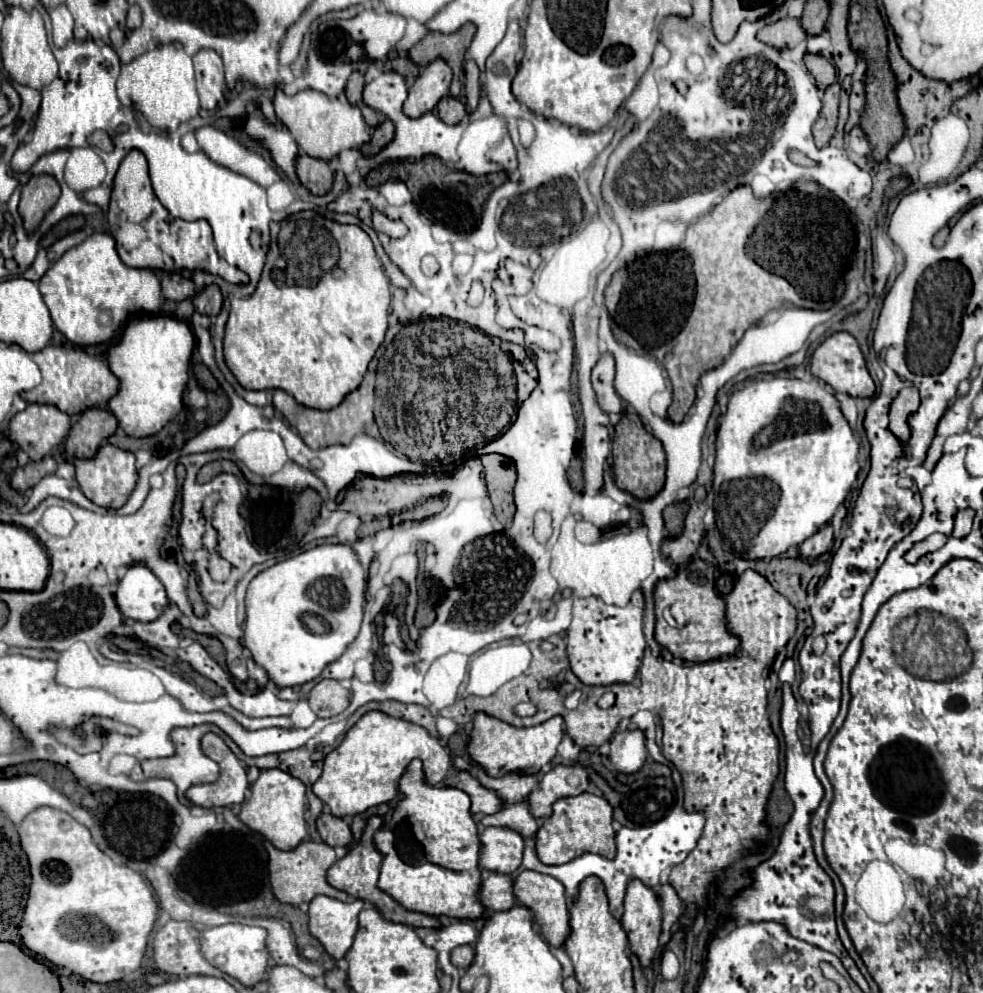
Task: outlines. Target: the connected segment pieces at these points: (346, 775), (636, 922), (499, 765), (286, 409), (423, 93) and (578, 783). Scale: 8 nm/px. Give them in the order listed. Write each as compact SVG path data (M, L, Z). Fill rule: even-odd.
M368 711L344 735L342 743L324 757L324 771L312 785L312 791L336 817L364 813L368 807L398 799L398 779L416 757L424 763L428 783L436 785L444 779L450 767L450 755L438 739L404 719L390 717L382 711Z
M632 879L626 887L624 915L620 923L628 933L632 953L638 955L644 967L650 967L658 953L658 937L662 925L660 903L654 889L638 879Z
M476 713L474 715L474 727L470 733L468 741L468 755L490 775L490 777L502 777L508 773L540 773L544 765L548 765L554 755L556 747L564 737L564 719L562 717L552 717L540 725L534 727L512 727L496 717L490 717L486 713Z
M370 369L370 373L360 383L360 387L354 389L352 393L348 393L344 397L344 401L338 407L330 409L330 411L308 409L308 407L300 405L290 393L286 393L282 389L274 389L272 401L274 401L274 407L288 419L288 423L292 427L296 427L296 431L304 439L304 443L308 443L308 447L312 447L312 449L320 449L324 445L336 445L336 443L344 445L356 433L362 433L362 431L376 437L376 439L380 439L378 427L374 423L374 379L376 379L376 369Z
M444 59L428 63L408 91L408 99L404 101L404 115L420 117L428 111L434 111L436 103L444 95L448 95L450 81L452 81L452 69Z
M556 765L548 773L544 773L542 781L538 787L530 793L530 811L534 817L544 819L552 815L552 803L570 797L570 795L580 795L590 789L590 779L588 771L580 765Z

